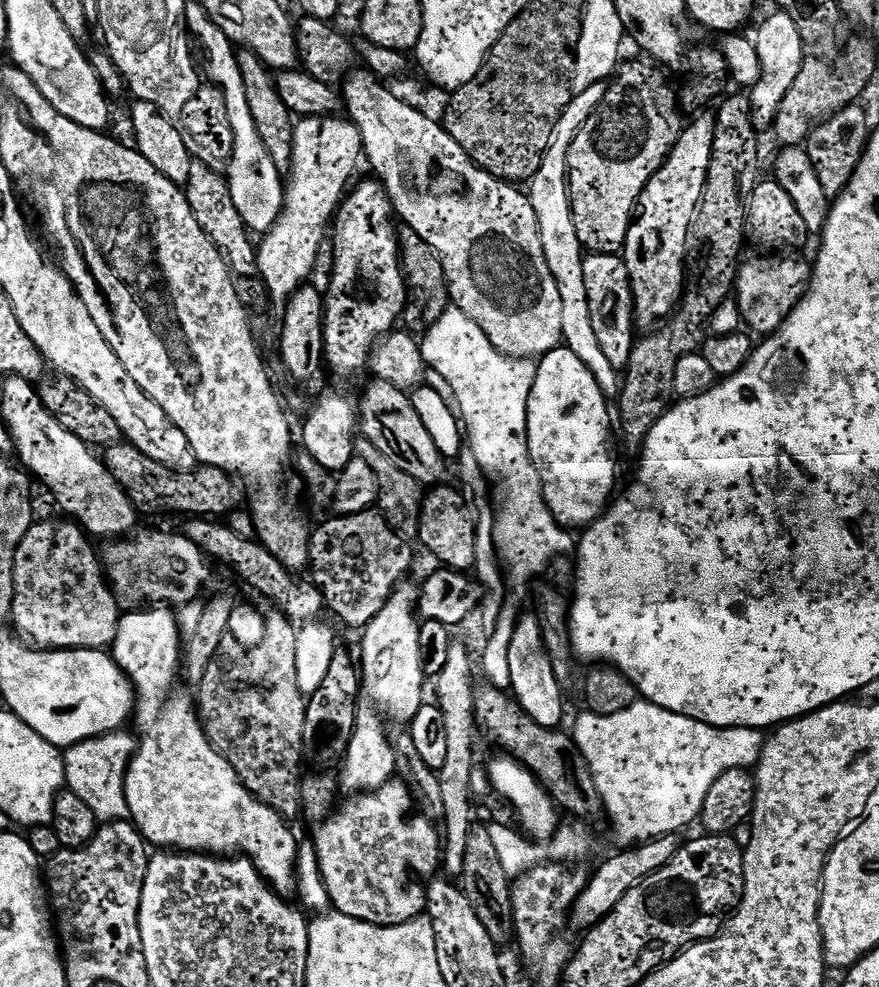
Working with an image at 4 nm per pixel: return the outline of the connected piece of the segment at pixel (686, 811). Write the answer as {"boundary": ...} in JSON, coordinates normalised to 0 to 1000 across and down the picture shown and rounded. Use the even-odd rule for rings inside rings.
{"boundary":[[[732,707],[703,723],[681,725],[679,721],[661,721],[655,729],[653,749],[671,776],[671,784],[676,784],[687,823],[696,830],[701,847],[710,857],[732,857],[751,847],[777,844],[782,835],[791,836],[803,804],[808,804],[808,796],[812,796],[826,780],[859,779],[871,753],[870,743],[863,738],[813,738],[803,732],[753,719],[753,715],[744,715]]]}

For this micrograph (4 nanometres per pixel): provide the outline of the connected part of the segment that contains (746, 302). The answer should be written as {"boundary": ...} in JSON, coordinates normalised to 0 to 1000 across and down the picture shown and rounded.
{"boundary":[[[883,257],[879,263],[858,263],[843,266],[835,289],[835,303],[842,312],[843,325],[857,337],[877,338],[884,336],[894,322],[906,313],[915,295],[924,285],[925,268],[909,263],[906,257]]]}

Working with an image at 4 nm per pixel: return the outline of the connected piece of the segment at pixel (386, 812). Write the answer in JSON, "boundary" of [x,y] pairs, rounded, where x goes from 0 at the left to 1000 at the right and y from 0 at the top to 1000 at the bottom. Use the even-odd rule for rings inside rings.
{"boundary":[[[455,788],[397,811],[400,812],[361,837],[357,848],[377,919],[398,930],[407,930],[407,934],[430,938],[453,938],[484,927],[487,897],[503,879],[503,847],[497,836],[478,822],[470,799]]]}

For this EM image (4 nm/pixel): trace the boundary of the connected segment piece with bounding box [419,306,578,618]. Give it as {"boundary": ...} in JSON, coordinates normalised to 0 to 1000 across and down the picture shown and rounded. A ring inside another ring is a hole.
{"boundary":[[[511,310],[506,314],[503,322],[498,322],[498,326],[494,326],[494,330],[489,330],[487,335],[481,337],[477,348],[484,370],[488,374],[493,373],[510,388],[510,393],[514,396],[513,404],[530,435],[531,449],[562,495],[561,543],[577,591],[572,619],[578,624],[582,623],[582,626],[590,625],[597,619],[596,595],[606,591],[605,584],[622,578],[630,565],[651,563],[658,550],[656,544],[641,531],[635,530],[626,513],[621,513],[614,481],[601,459],[601,408],[610,382],[610,369],[605,365],[587,365],[584,361],[568,357],[557,347],[557,342],[553,342],[548,330],[544,330],[539,322],[530,322],[530,318],[526,318],[526,314],[518,310]]]}

